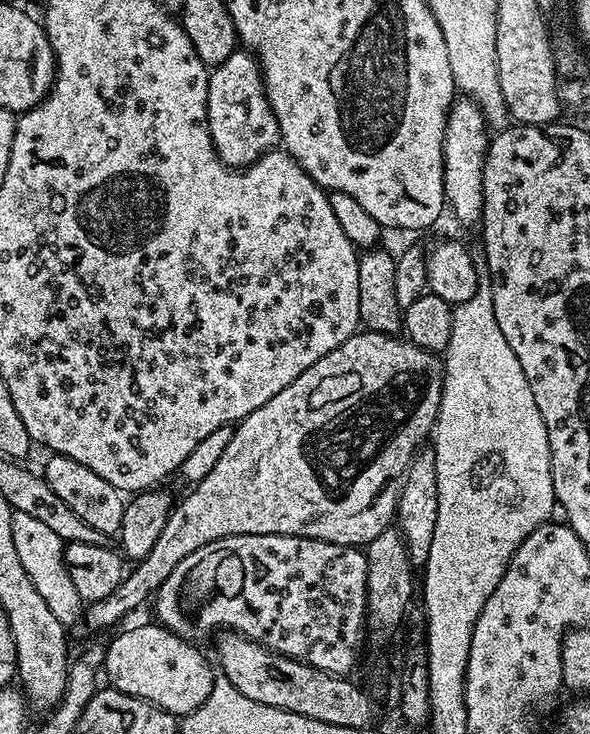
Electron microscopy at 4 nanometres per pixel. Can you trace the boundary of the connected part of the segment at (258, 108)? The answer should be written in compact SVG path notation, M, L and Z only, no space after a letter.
M232 52L226 62L209 71L207 126L216 153L229 168L247 168L280 144L278 118L274 118L274 110L264 94L264 77L251 52Z

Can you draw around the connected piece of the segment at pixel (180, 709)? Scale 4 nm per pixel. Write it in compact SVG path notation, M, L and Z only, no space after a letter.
M151 623L128 628L125 632L117 631L117 636L107 641L104 660L107 683L117 692L137 696L177 718L189 716L210 698L216 681L214 668L212 672L207 658L193 641L183 640L159 623Z

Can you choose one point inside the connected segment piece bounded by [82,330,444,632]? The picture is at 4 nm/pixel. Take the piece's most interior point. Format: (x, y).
(293, 468)

